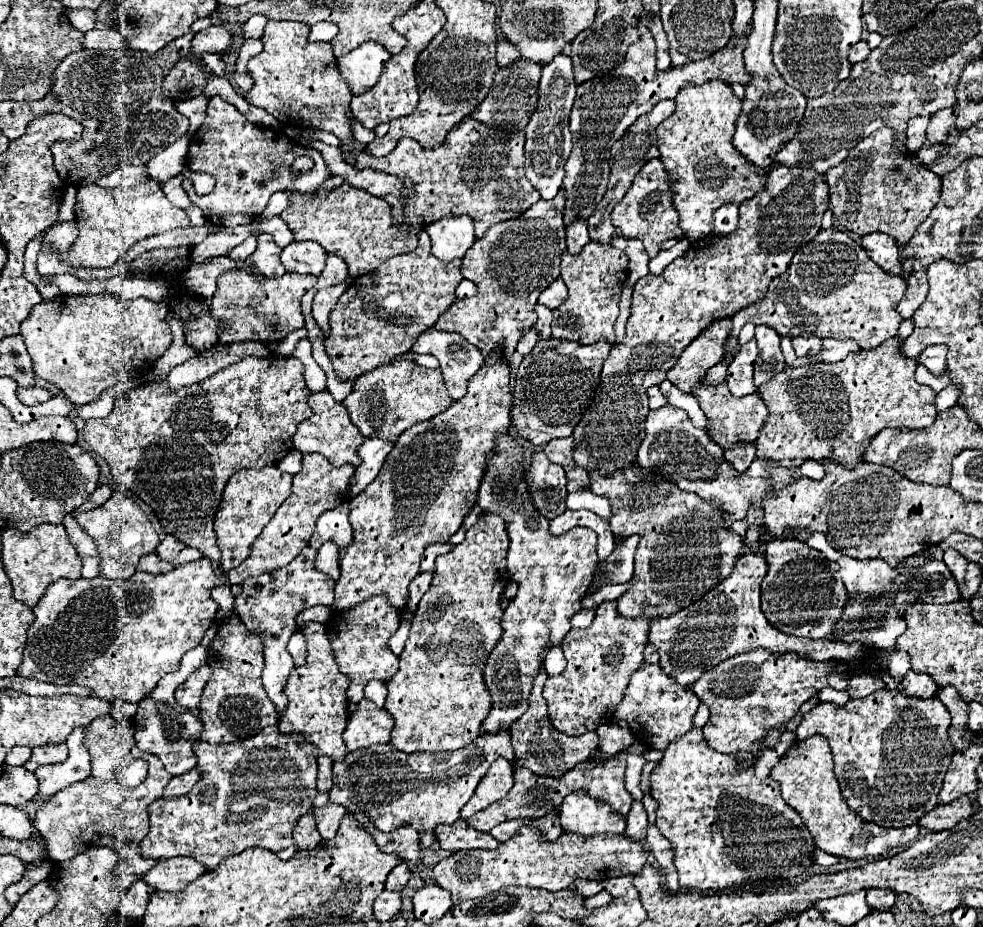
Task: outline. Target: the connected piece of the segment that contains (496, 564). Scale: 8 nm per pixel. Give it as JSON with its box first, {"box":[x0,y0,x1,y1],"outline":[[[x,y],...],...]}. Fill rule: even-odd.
{"box":[386,513,508,753],"outline":[[[482,513],[480,519],[466,531],[466,539],[460,545],[454,545],[452,551],[436,559],[436,571],[430,591],[420,599],[418,609],[412,619],[410,637],[400,655],[398,673],[386,681],[388,697],[386,711],[394,717],[392,729],[392,747],[404,753],[440,753],[462,749],[482,733],[482,721],[490,713],[490,691],[484,683],[484,663],[490,651],[502,637],[502,609],[498,605],[504,587],[508,585],[506,571],[506,551],[508,535],[502,517],[492,513]]]}

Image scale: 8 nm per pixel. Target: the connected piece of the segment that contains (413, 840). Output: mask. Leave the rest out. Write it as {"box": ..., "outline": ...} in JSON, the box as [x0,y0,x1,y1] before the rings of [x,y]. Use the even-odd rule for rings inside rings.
{"box":[352,813,420,861],"outline":[[[354,813],[352,817],[374,837],[374,841],[382,853],[398,855],[398,859],[402,859],[402,861],[418,861],[420,859],[420,837],[412,827],[402,827],[392,833],[382,833],[372,823],[362,823],[358,819],[358,813]]]}

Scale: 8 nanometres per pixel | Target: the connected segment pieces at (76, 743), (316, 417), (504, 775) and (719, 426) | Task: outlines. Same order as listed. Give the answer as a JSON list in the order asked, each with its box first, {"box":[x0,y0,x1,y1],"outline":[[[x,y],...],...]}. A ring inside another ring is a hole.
[{"box":[34,727,90,799],"outline":[[[74,727],[66,739],[66,745],[70,749],[68,759],[60,765],[44,765],[34,775],[38,779],[38,795],[42,799],[48,799],[56,795],[60,789],[78,783],[90,775],[90,753],[86,751],[84,739],[86,739],[86,727]]]},{"box":[292,389,364,467],"outline":[[[326,389],[318,391],[318,393],[310,393],[308,405],[312,407],[312,417],[298,425],[298,431],[292,437],[294,447],[300,453],[320,453],[320,455],[324,455],[336,467],[340,467],[344,463],[358,465],[360,457],[356,455],[356,447],[362,443],[364,435],[352,425],[344,405],[336,403],[334,397],[330,395],[330,391],[326,391]]]},{"box":[460,757,514,819],"outline":[[[498,757],[490,765],[490,769],[482,777],[482,781],[478,783],[478,787],[476,787],[474,795],[470,797],[470,801],[462,807],[460,817],[468,819],[476,811],[480,811],[480,809],[484,809],[484,807],[504,799],[504,795],[508,795],[508,791],[512,789],[512,783],[514,783],[514,779],[512,779],[512,765],[510,765],[510,761]]]},{"box":[692,383,768,447],"outline":[[[698,383],[692,393],[698,397],[698,403],[700,403],[702,411],[706,413],[706,417],[710,421],[710,437],[720,447],[730,447],[730,445],[738,443],[738,441],[756,441],[756,437],[760,433],[760,427],[764,425],[764,421],[768,417],[768,407],[762,401],[760,393],[734,397],[734,395],[730,395],[726,383],[720,383],[716,387]]]}]

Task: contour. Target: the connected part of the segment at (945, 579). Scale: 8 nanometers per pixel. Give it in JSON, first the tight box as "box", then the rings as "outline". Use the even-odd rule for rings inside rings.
{"box":[894,561,962,615],"outline":[[[928,561],[918,571],[916,577],[902,589],[896,591],[894,603],[900,615],[904,615],[910,603],[952,603],[962,599],[958,583],[954,581],[950,569],[944,561]]]}

